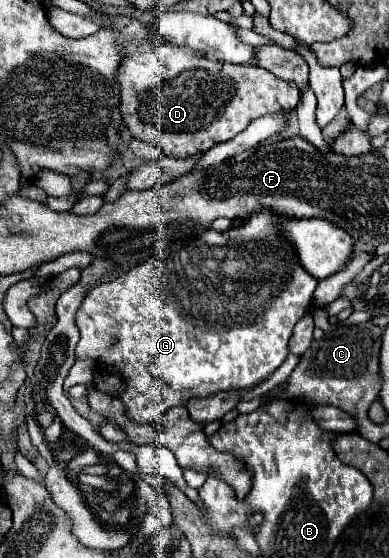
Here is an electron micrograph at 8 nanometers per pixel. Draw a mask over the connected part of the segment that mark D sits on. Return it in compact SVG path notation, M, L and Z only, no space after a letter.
M115 16L111 18L109 26L117 28L125 36L125 40L129 40L127 56L119 70L123 122L133 134L133 138L157 146L169 158L183 160L199 152L205 152L213 144L231 140L235 134L243 132L247 124L251 124L253 120L267 114L289 112L299 102L299 90L295 88L295 84L287 84L285 80L271 76L271 72L267 72L265 68L259 68L253 64L249 66L219 64L219 62L205 60L203 56L197 56L187 48L175 48L167 42L159 44L159 40L147 42L151 40L147 38L149 34L147 26L129 16Z

